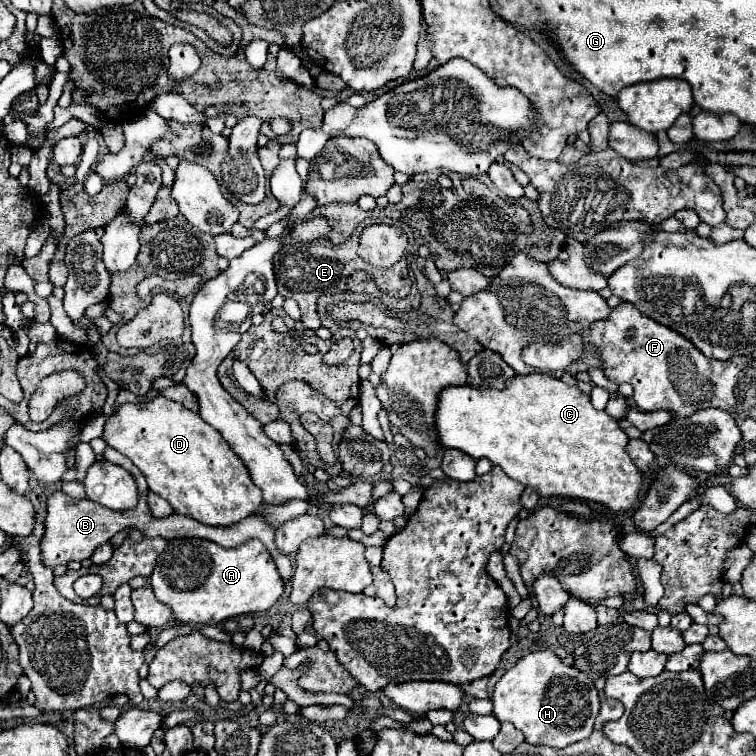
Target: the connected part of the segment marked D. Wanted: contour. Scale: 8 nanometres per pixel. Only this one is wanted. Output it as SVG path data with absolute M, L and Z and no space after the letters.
M157 396L149 402L123 404L115 414L107 418L103 438L111 448L127 456L143 472L149 490L165 498L177 514L191 516L209 526L231 526L251 516L263 502L261 490L249 478L249 470L245 468L241 458L227 446L223 436L197 412L183 408L183 404L179 402Z

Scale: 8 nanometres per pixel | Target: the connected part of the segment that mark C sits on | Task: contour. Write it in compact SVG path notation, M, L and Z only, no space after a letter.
M549 374L517 376L503 390L477 386L447 386L439 392L435 410L437 442L441 448L455 448L469 454L473 460L487 458L503 468L509 478L533 488L539 496L581 498L609 506L615 512L629 510L641 488L641 474L625 452L627 436L617 420L605 410L595 410L591 398L577 386L567 386Z

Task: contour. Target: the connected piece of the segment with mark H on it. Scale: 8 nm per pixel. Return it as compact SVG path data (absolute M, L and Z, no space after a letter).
M539 650L523 656L505 676L495 684L493 714L499 722L515 724L529 744L545 744L565 748L579 742L593 732L593 722L599 712L599 692L593 680L569 666L549 650Z

